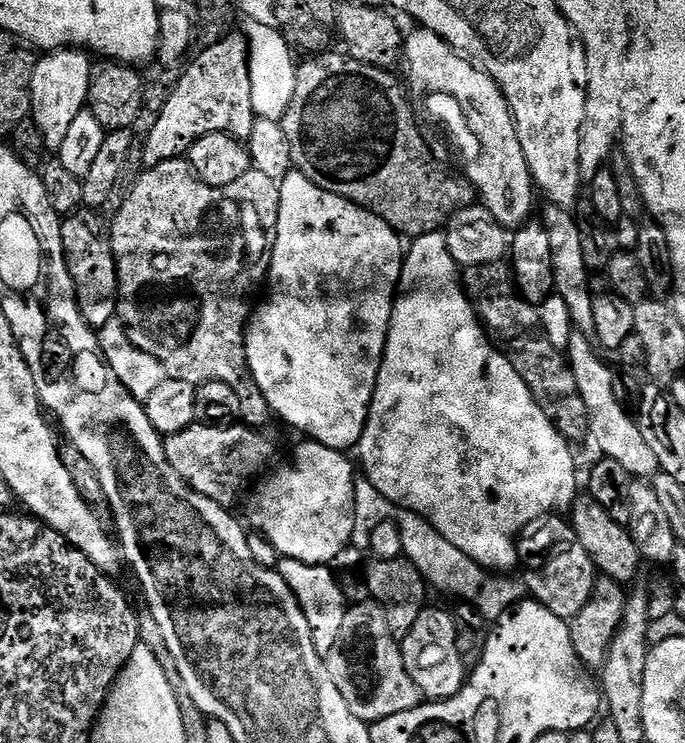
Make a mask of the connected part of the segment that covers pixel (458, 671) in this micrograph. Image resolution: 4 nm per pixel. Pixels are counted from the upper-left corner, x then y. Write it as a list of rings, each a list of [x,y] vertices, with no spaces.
[[[425,606],[418,614],[418,622],[410,626],[410,634],[400,644],[400,652],[404,655],[404,665],[414,678],[421,697],[429,701],[449,700],[452,696],[460,693],[466,683],[466,661],[461,656],[456,638],[458,627],[456,620],[448,612],[440,608]]]

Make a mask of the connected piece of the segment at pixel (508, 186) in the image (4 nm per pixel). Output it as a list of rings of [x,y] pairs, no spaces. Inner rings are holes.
[[[416,28],[405,37],[402,49],[404,67],[408,70],[408,80],[411,88],[416,92],[441,96],[448,102],[450,120],[452,120],[452,104],[462,104],[464,108],[464,122],[466,129],[470,130],[479,140],[479,153],[466,162],[466,179],[472,185],[479,203],[483,204],[494,218],[498,218],[500,225],[506,230],[517,230],[528,223],[533,215],[532,207],[536,204],[537,189],[532,182],[530,166],[526,166],[526,154],[522,150],[522,134],[512,117],[512,111],[492,77],[485,71],[479,70],[467,57],[456,53],[440,36],[428,29]]]

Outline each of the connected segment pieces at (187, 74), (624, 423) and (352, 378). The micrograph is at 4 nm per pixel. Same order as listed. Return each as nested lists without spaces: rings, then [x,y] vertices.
[[[243,35],[228,36],[225,40],[210,45],[205,52],[198,52],[191,57],[192,65],[181,74],[180,81],[173,86],[168,101],[161,106],[160,113],[157,114],[156,121],[153,122],[152,129],[144,140],[145,165],[161,164],[167,160],[183,157],[195,140],[211,132],[227,132],[241,142],[247,141],[248,135],[252,133],[252,126],[258,118],[252,113],[250,102],[247,39]]]
[[[573,331],[566,349],[566,359],[572,367],[574,382],[578,382],[578,394],[582,402],[586,402],[588,436],[596,443],[601,457],[618,462],[618,466],[622,466],[622,470],[626,470],[633,478],[655,477],[660,472],[658,458],[654,458],[654,450],[646,446],[646,438],[642,438],[639,423],[633,417],[631,420],[628,417],[629,409],[621,406],[620,398],[614,390],[613,369],[610,364],[608,369],[603,358],[605,359],[581,332]]]
[[[295,170],[284,175],[280,189],[280,209],[278,210],[278,230],[276,241],[272,251],[272,264],[268,267],[266,277],[266,292],[268,288],[268,300],[259,301],[258,314],[251,317],[250,323],[244,334],[245,357],[248,360],[248,368],[252,372],[252,378],[269,403],[271,411],[281,416],[292,428],[301,428],[305,437],[314,438],[315,443],[325,444],[342,453],[347,453],[348,448],[355,449],[358,438],[364,433],[364,421],[366,413],[372,405],[372,390],[378,382],[380,362],[386,350],[388,341],[388,321],[390,319],[390,296],[388,292],[395,293],[398,288],[398,277],[404,269],[405,245],[401,237],[390,228],[384,220],[379,220],[375,214],[359,208],[357,204],[350,204],[346,198],[332,196],[326,190],[316,188],[314,182],[306,178],[306,174]]]

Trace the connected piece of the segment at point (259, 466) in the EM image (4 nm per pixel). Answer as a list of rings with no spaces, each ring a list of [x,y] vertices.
[[[197,422],[167,437],[164,449],[170,466],[174,466],[174,474],[178,474],[186,486],[222,507],[231,509],[232,503],[243,494],[244,487],[248,483],[251,485],[276,456],[275,442],[263,435],[266,435],[263,431],[245,427],[240,422],[228,428],[211,428],[209,424]]]

